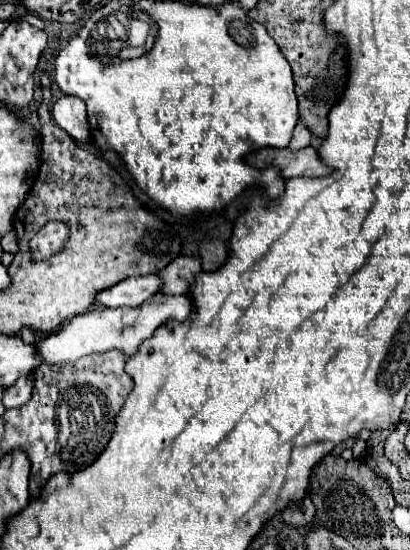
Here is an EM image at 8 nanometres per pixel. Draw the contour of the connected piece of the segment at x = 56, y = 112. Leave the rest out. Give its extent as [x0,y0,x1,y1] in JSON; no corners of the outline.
[53,95,89,133]

